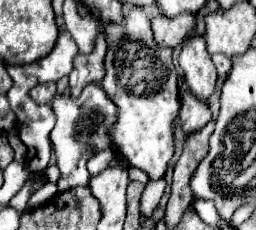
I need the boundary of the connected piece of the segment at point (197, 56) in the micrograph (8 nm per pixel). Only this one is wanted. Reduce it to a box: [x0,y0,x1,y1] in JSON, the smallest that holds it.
[178,36,216,102]

